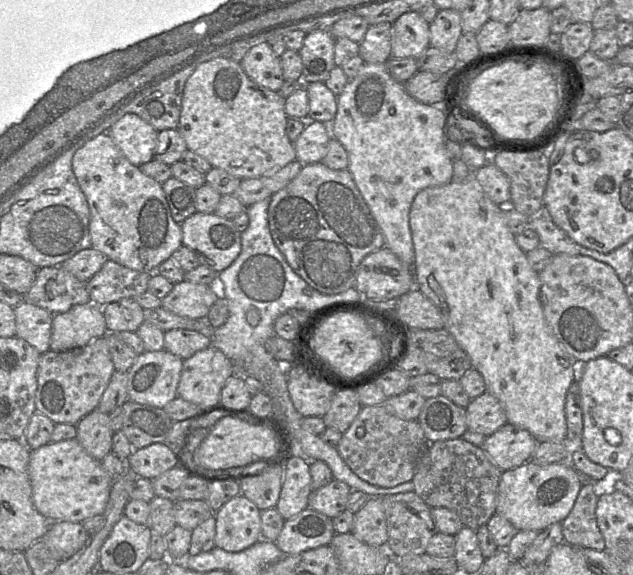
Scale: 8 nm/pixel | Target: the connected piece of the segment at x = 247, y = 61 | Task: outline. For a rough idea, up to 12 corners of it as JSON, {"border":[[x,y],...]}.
{"border":[[267,43],[252,47],[240,65],[274,92],[284,82],[281,60]]}

